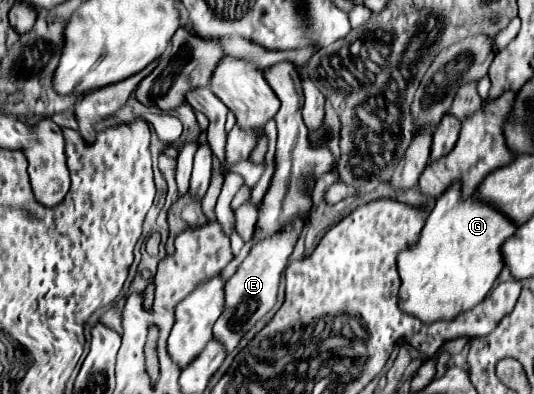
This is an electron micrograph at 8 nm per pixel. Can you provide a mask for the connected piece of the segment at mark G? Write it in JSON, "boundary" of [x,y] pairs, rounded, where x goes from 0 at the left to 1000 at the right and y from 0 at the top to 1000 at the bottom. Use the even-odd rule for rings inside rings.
{"boundary":[[[854,459],[846,475],[839,475],[839,485],[835,485],[831,495],[824,495],[824,500],[816,505],[816,520],[813,520],[809,541],[801,546],[801,561],[798,561],[798,571],[794,571],[794,581],[790,581],[783,612],[779,612],[772,627],[749,637],[749,647],[745,647],[742,673],[745,673],[749,708],[753,708],[753,728],[749,728],[749,784],[753,784],[757,794],[772,799],[772,805],[783,805],[790,820],[813,820],[813,815],[843,815],[843,810],[850,810],[861,789],[876,789],[876,784],[891,779],[891,774],[914,749],[914,739],[921,734],[929,703],[936,698],[936,688],[940,688],[940,678],[944,678],[944,657],[940,657],[940,637],[936,637],[936,627],[944,622],[948,607],[955,607],[955,602],[966,591],[966,581],[970,581],[966,566],[963,566],[959,556],[951,556],[940,536],[921,530],[918,515],[906,515],[906,510],[899,510],[899,505],[891,505],[891,500],[876,500],[876,505],[869,505],[869,500],[865,500],[865,464]]]}

